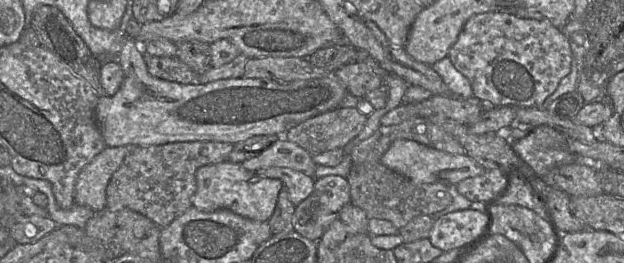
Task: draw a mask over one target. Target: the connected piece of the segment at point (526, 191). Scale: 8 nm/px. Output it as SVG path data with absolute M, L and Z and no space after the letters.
M518 172L506 174L508 186L494 202L503 205L518 205L533 210L544 219L548 213L542 199L535 193L529 181Z

